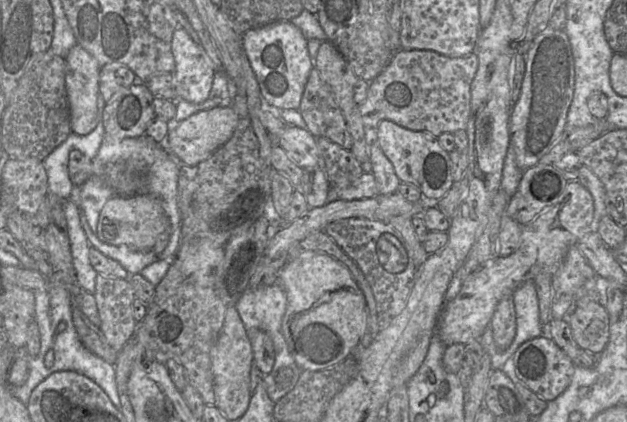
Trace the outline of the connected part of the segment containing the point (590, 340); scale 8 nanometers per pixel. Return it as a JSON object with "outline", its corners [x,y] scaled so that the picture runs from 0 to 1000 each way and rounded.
{"outline":[[[943,713],[933,725],[917,727],[904,758],[927,827],[962,834],[971,808],[973,751],[959,718]]]}

